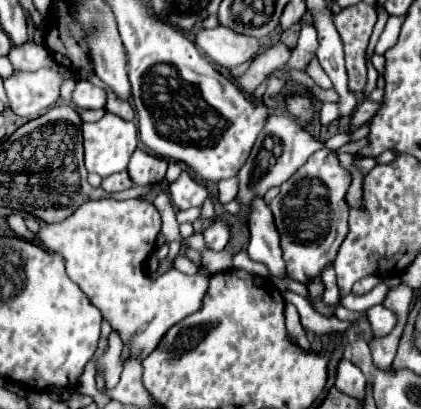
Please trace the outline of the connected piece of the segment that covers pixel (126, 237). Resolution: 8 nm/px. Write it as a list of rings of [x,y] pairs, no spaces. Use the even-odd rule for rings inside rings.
[[[92,200],[84,202],[76,214],[68,216],[66,220],[58,224],[46,224],[40,228],[38,238],[44,248],[64,256],[66,260],[66,272],[72,282],[80,286],[80,290],[88,296],[88,300],[100,310],[102,318],[112,324],[114,330],[120,332],[120,338],[130,344],[132,354],[142,354],[142,358],[156,348],[156,342],[160,342],[160,336],[168,332],[174,324],[184,320],[186,316],[198,312],[202,308],[202,298],[208,290],[210,278],[206,274],[194,274],[186,276],[178,270],[168,270],[166,274],[158,276],[156,280],[148,280],[146,276],[146,258],[156,248],[156,238],[160,232],[160,212],[150,200]]]

